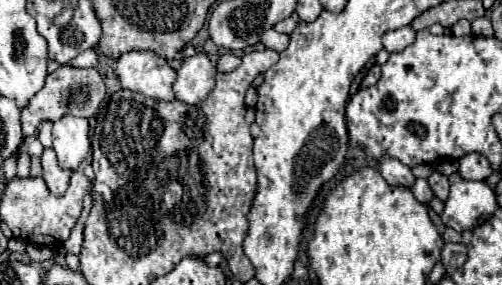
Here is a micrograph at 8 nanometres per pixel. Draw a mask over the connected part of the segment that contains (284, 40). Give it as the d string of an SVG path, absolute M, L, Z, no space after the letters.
M267 30L263 36L261 36L261 42L267 46L267 48L273 48L277 52L283 52L289 44L289 36L287 34L279 34L275 30Z

